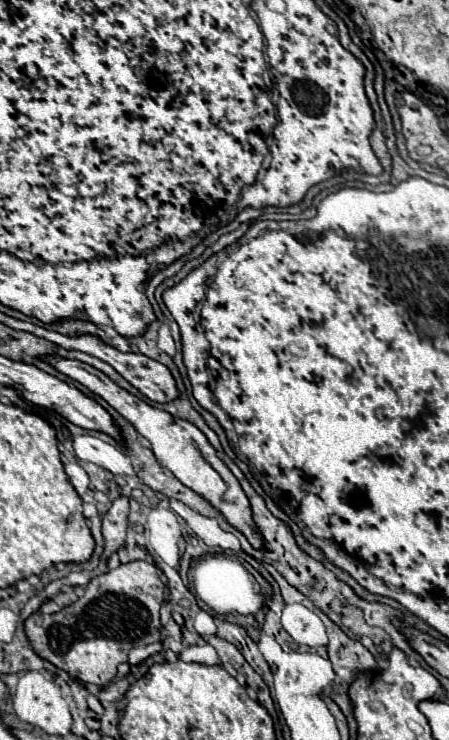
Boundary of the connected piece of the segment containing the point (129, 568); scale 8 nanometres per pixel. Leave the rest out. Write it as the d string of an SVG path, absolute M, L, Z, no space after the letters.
M134 560L92 578L84 596L60 612L34 612L24 620L24 632L40 658L80 682L92 682L102 688L114 680L116 668L128 660L130 648L160 640L162 604L164 584L158 576L158 568L150 562Z

